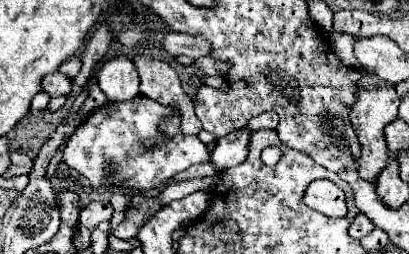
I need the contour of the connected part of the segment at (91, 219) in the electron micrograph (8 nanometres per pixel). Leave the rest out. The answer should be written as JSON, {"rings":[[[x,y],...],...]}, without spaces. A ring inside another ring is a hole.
{"rings":[[[92,201],[81,210],[81,221],[79,223],[85,225],[85,227],[97,227],[101,221],[109,221],[111,219],[111,211],[113,211],[111,205],[103,205],[99,201]]]}

